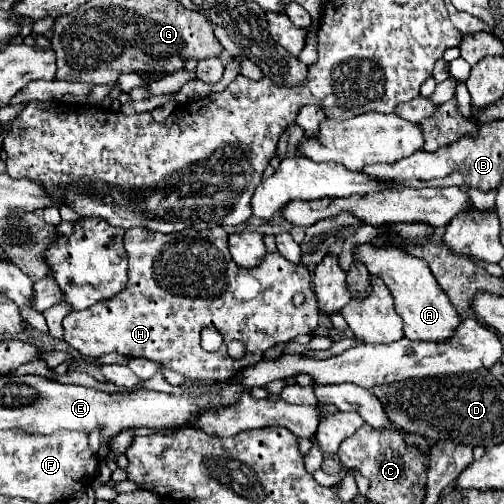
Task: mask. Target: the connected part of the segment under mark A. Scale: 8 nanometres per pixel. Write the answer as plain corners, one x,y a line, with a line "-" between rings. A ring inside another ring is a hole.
356,244
352,260
356,264
364,264
366,270
372,276
380,276
384,284
390,288
396,304
396,312
404,320
404,334
410,340
434,340
442,342
448,340
452,330
458,326
460,316
450,304
448,296
442,292
438,282
434,280
434,274
430,272
428,264
424,260
418,260
416,256
404,252
404,248
390,248
388,244
374,246
374,244

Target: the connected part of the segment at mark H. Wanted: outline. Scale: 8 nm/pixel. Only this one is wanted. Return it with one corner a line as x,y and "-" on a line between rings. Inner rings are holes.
146,228
126,230
124,248
128,252
128,286
110,300
102,300
86,310
70,312
64,326
64,340
84,356
100,358
108,352
120,352
128,358
146,358
160,362
162,366
202,382
222,382
232,378
238,370
248,368
262,360
262,354
276,346
294,340
300,334
314,334
318,328
318,304
314,300
310,272
306,266
290,264
280,252
266,254
262,264
246,270
234,264
228,252
228,234
224,228
212,230
182,230
176,234
158,234
-
294,294
304,294
304,304
294,306
-
204,326
214,326
224,342
220,350
206,352
200,346
200,332
-
232,340
242,340
246,344
244,360
232,360
226,352
226,344

